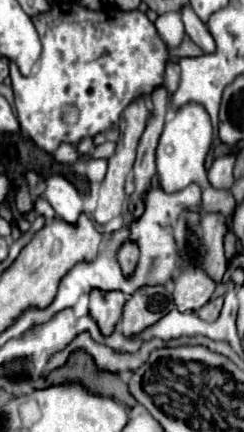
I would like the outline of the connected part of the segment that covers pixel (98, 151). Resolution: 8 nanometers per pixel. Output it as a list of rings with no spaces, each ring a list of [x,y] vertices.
[[[105,141],[103,145],[97,145],[89,151],[89,157],[103,157],[103,159],[109,159],[113,153],[115,153],[115,147],[117,143],[115,141]]]

